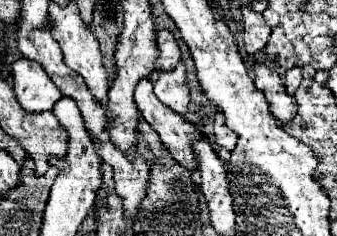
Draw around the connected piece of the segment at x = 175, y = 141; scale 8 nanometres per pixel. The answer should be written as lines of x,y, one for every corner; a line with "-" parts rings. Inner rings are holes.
142,78
138,82
134,100
136,100
140,114
160,134
160,140
170,150
170,154
188,170
196,170
192,142
202,138
196,126
186,122
180,114
170,110
166,104
158,102
158,98
152,92
150,78

